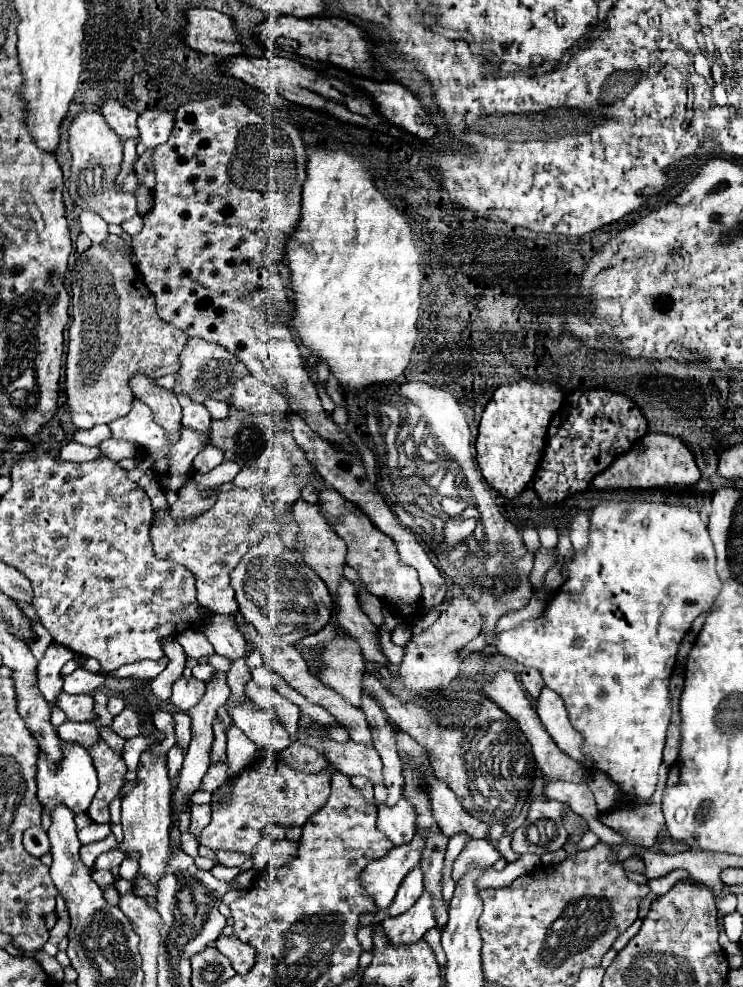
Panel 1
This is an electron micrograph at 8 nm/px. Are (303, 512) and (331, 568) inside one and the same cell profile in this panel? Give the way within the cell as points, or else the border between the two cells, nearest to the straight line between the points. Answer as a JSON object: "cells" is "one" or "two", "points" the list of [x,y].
{"cells":"one","points":[[326,546]]}

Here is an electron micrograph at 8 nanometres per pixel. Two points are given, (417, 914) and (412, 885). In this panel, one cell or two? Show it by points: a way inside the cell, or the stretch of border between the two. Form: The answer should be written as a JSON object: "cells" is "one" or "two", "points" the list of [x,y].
{"cells":"two","points":[[382,923],[386,917],[397,917],[408,911],[413,904],[416,904],[424,890]]}

